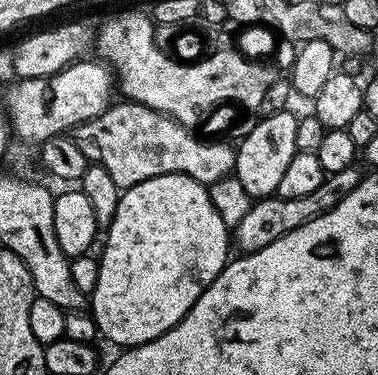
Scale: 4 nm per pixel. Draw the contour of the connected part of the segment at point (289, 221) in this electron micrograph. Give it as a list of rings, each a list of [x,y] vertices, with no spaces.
[[[353,165],[345,171],[325,176],[322,187],[310,191],[310,195],[305,197],[286,199],[279,195],[273,195],[253,200],[249,211],[234,228],[235,248],[237,245],[241,254],[262,251],[262,247],[270,247],[270,243],[274,243],[274,239],[282,239],[282,235],[310,223],[310,219],[314,219],[323,213],[329,213],[361,181],[362,173],[359,173],[358,169],[357,166]]]

